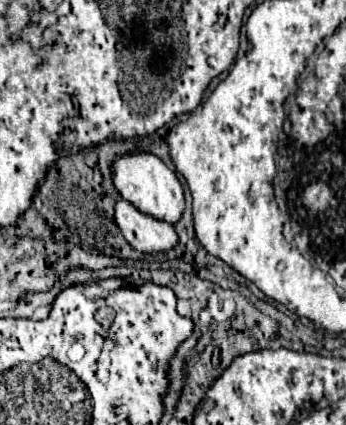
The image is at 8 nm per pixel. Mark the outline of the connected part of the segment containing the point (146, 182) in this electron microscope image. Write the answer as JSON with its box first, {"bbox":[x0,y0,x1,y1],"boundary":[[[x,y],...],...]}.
{"bbox":[114,152,184,224],"boundary":[[[136,152],[124,154],[114,162],[114,184],[124,200],[136,206],[142,214],[148,214],[156,220],[176,224],[184,212],[184,192],[176,174],[154,154]]]}

